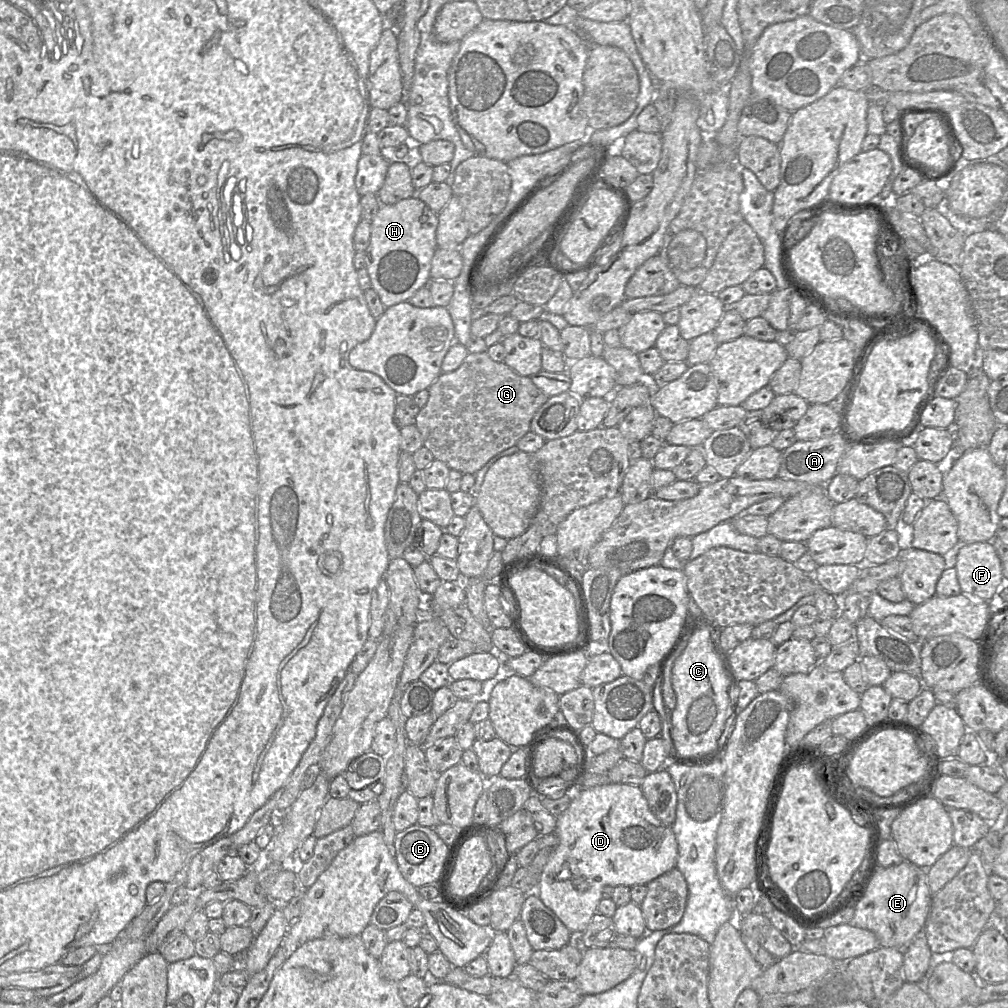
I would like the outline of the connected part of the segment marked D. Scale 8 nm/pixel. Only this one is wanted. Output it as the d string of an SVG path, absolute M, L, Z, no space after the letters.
M609 783L605 785L595 786L588 789L577 789L570 791L571 802L569 807L556 817L556 828L554 833L559 839L557 848L550 854L536 888L536 894L546 907L551 909L565 927L574 935L574 942L579 944L579 936L585 931L592 917L597 913L597 907L602 899L602 889L605 886L617 887L634 885L647 885L653 879L666 873L676 867L678 858L678 847L676 837L671 826L664 825L650 810L648 802L643 795L640 786L622 783Z

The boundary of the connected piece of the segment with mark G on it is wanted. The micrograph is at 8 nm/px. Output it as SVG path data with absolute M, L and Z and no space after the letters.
M487 351L480 353L468 353L462 364L456 370L448 373L441 373L440 376L431 384L428 391L428 401L426 405L420 409L415 422L415 426L420 432L423 446L432 453L434 459L445 463L450 469L460 471L462 474L475 474L495 455L512 446L515 446L517 442L530 431L532 418L538 409L547 401L549 397L552 397L547 396L543 391L541 391L532 382L530 376L522 376L504 362L496 362L492 360Z

